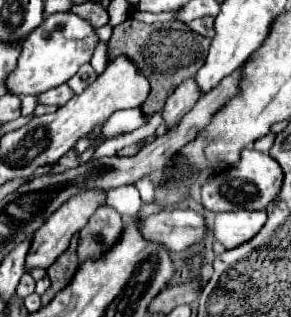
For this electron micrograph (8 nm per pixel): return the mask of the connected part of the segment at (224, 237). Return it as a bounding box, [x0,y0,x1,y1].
[214,211,266,247]

